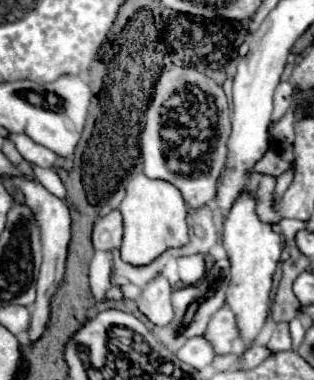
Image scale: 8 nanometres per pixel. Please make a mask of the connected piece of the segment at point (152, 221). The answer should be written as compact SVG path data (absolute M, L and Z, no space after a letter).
M133 173L125 181L125 199L121 201L119 211L125 223L121 257L131 265L147 265L165 249L181 247L189 241L189 209L181 197L181 191L163 179L147 179L143 173Z

